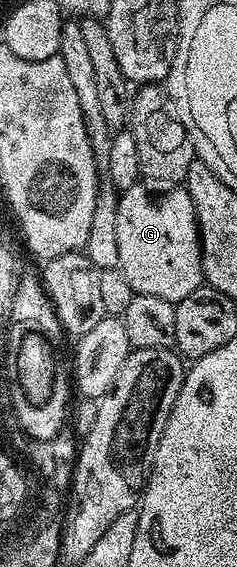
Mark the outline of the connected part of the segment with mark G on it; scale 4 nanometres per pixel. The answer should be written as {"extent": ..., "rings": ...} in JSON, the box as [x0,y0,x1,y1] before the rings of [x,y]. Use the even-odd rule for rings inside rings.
{"extent":[115,184,203,304],"rings":[[[138,184],[120,191],[117,200],[119,220],[115,224],[115,232],[119,232],[119,269],[127,284],[131,284],[134,294],[157,296],[159,300],[176,304],[203,285],[201,237],[197,231],[195,208],[191,196],[183,188],[166,189],[169,191],[158,198],[152,198],[148,188],[148,185]]]}

